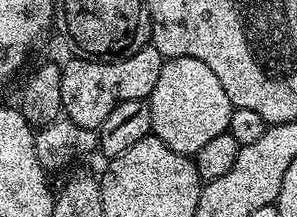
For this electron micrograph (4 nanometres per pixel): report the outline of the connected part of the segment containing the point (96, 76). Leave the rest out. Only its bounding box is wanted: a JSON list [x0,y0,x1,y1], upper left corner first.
[62,44,165,131]

